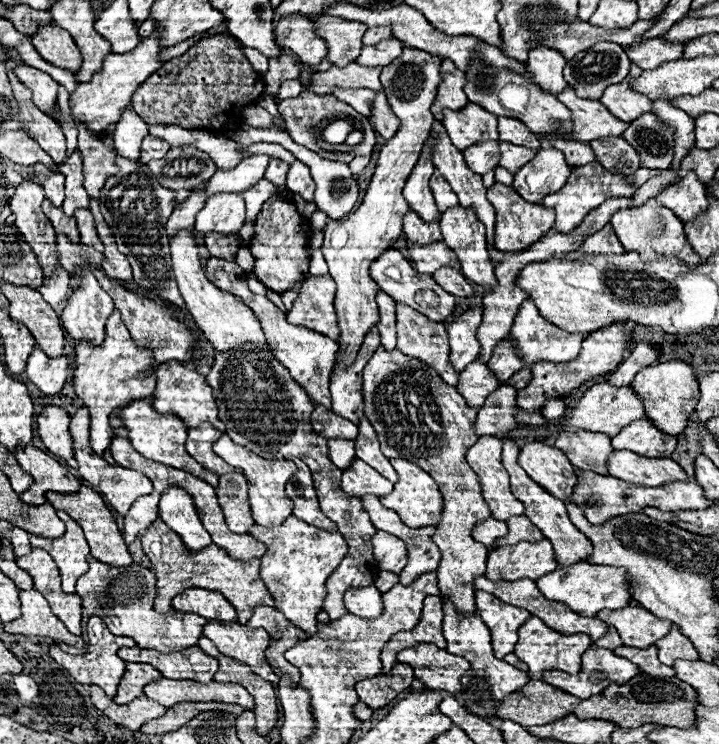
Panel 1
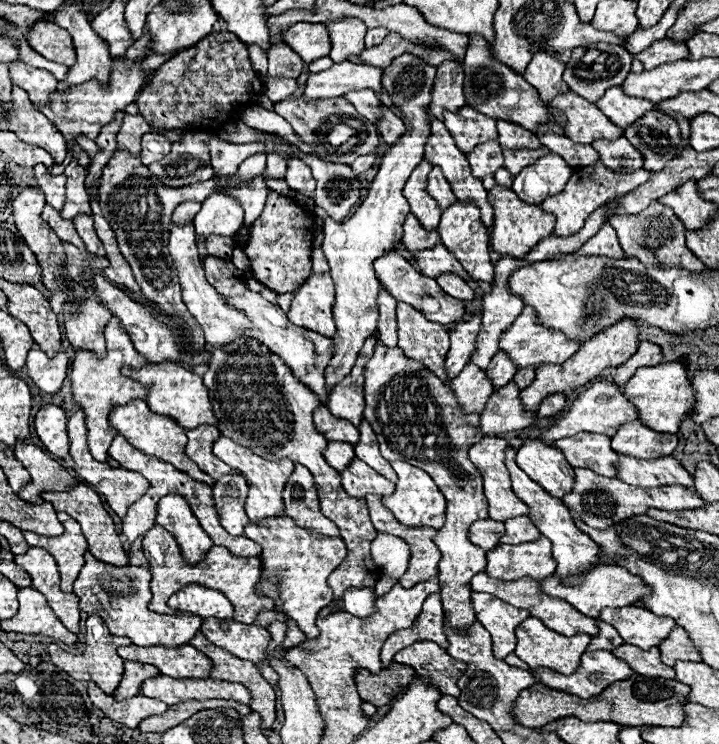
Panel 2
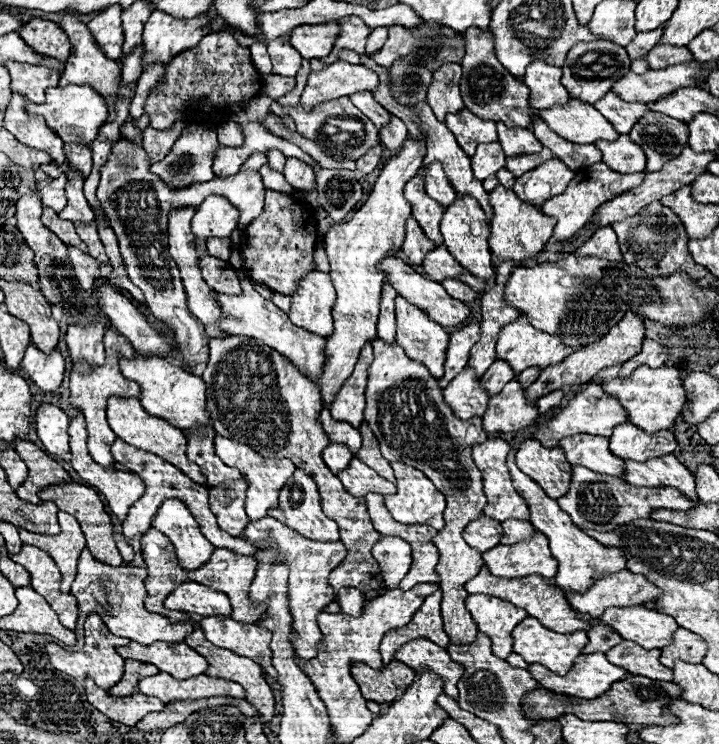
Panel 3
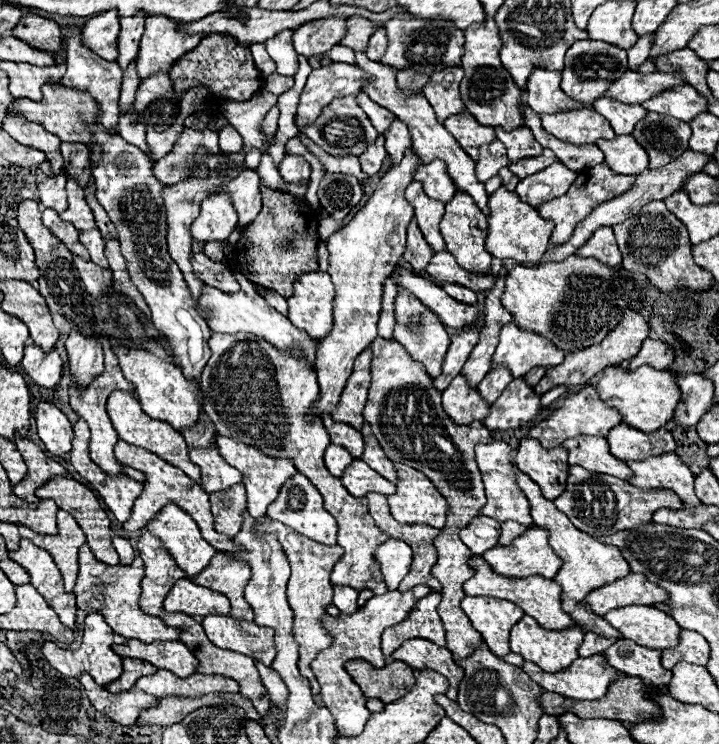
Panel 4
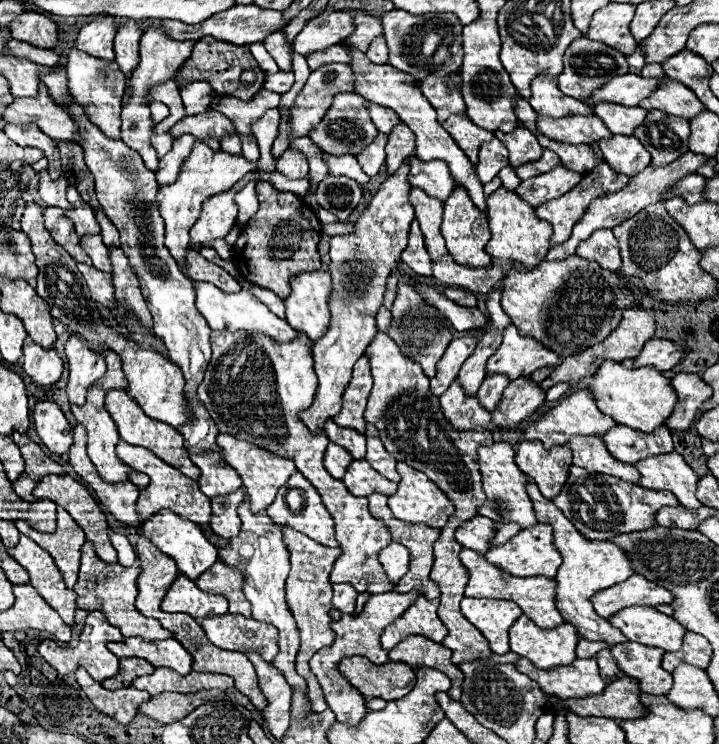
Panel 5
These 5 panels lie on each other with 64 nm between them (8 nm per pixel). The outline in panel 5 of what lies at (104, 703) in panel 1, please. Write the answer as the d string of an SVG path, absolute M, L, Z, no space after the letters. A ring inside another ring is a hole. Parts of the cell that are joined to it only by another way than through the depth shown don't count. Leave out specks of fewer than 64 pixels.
M78 668L74 672L78 684L90 698L90 702L96 706L96 710L108 714L110 718L118 720L120 724L130 724L132 718L138 712L138 706L142 702L148 702L152 696L144 690L136 688L126 688L126 690L106 690L100 682L92 680L90 674L84 668Z

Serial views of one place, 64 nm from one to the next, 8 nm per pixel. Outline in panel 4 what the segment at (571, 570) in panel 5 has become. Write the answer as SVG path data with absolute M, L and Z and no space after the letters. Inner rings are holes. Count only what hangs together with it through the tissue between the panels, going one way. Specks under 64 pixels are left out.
M514 464L514 474L516 474L516 484L520 486L520 490L526 494L528 502L530 502L530 514L532 514L532 520L534 524L538 524L540 528L546 528L548 534L550 534L550 546L552 550L556 552L558 558L562 558L562 568L558 570L558 574L554 576L554 580L562 586L562 608L572 616L572 620L584 630L592 630L604 638L622 638L618 634L618 630L610 628L610 624L600 618L600 616L594 616L588 608L580 606L580 602L586 598L588 592L608 584L608 582L614 582L626 574L630 574L630 568L628 568L628 562L624 560L622 552L616 548L616 546L608 546L608 544L602 544L598 542L596 538L592 538L590 534L578 530L568 518L566 514L562 514L552 500L546 500L542 496L542 490L538 488L536 482L532 482L528 478L528 474L522 474Z

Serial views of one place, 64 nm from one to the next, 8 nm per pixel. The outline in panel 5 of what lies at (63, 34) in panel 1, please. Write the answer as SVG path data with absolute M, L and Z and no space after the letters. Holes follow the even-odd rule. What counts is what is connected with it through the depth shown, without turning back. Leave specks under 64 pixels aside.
M24 12L10 24L10 36L14 40L28 42L36 48L56 48L58 44L58 28L56 24L36 12Z

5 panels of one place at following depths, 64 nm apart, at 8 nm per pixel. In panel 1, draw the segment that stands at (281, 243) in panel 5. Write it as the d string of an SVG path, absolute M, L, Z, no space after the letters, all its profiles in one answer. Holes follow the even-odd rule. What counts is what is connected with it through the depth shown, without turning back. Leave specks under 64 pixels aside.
M272 196L270 200L264 202L264 206L256 218L256 228L254 228L254 238L250 242L250 250L252 250L252 256L256 258L254 274L266 288L282 294L282 292L290 290L296 282L306 278L306 274L308 274L308 230L310 230L310 226L306 226L306 220L298 214L298 210L292 202L288 202L280 196Z

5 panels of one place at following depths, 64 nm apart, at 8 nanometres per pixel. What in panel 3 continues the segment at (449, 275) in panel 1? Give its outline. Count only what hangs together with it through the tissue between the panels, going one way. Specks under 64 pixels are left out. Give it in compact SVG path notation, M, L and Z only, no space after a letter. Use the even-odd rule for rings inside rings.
M450 278L442 280L442 286L444 286L444 288L446 288L446 292L448 292L452 298L456 298L456 300L472 302L472 300L476 298L476 292L474 292L474 290L470 290L470 286L466 286L464 282L458 282L456 278L454 278L454 280L450 280Z

